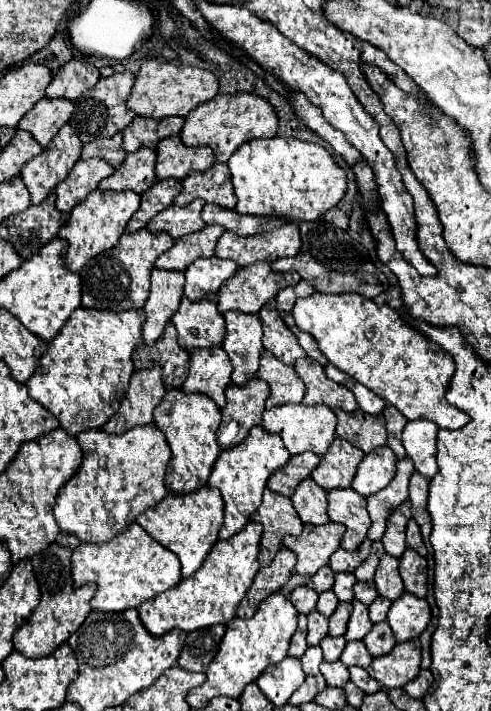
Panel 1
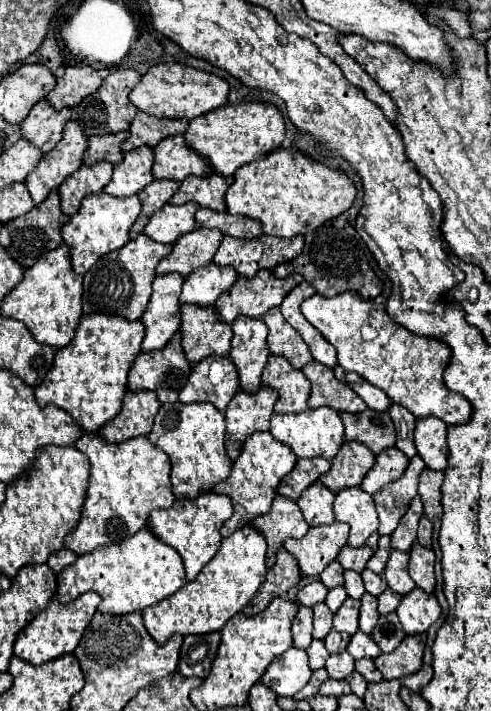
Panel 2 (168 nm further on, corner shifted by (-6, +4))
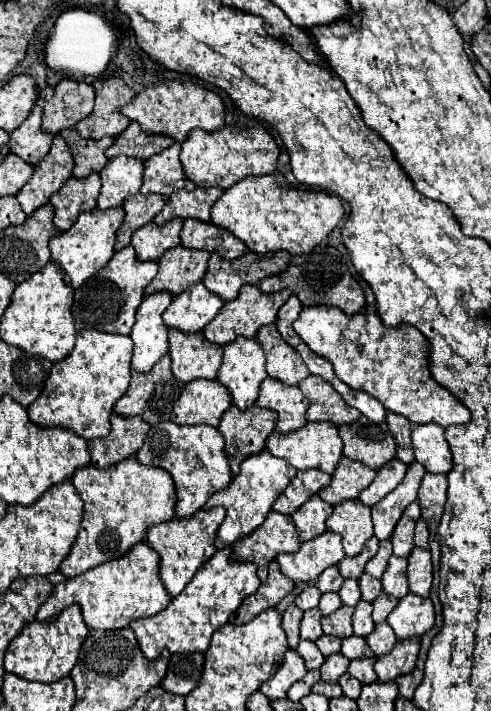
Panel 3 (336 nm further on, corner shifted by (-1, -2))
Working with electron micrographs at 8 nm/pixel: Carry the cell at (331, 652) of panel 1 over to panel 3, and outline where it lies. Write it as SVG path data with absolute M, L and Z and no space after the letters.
M322 635L318 641L316 641L318 649L322 651L324 657L332 655L332 653L338 653L340 651L340 639L338 637L328 637L328 635Z

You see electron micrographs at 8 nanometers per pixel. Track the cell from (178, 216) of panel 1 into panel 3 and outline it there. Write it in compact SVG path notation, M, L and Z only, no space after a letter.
M174 219L166 225L148 223L134 231L132 247L136 249L136 257L140 261L156 261L164 251L180 245L180 229L182 219Z

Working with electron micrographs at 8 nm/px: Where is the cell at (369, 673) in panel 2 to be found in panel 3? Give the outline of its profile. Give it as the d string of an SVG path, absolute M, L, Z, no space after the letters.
M364 657L364 659L352 659L348 665L348 673L356 677L360 683L374 683L376 673L374 673L374 661L376 657Z

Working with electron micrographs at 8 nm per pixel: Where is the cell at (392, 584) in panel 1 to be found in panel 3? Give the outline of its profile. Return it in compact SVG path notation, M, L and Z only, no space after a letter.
M392 555L388 561L388 567L382 575L382 591L402 599L408 595L408 579L406 579L406 559Z

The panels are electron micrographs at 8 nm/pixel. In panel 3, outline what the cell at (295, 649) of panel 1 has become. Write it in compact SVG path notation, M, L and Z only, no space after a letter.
M288 605L282 615L282 629L286 631L290 649L296 649L296 643L300 641L300 621L302 621L302 611L296 605Z

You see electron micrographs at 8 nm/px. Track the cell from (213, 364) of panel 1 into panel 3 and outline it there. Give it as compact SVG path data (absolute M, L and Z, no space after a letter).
M196 379L192 383L188 383L178 401L174 403L174 411L172 411L172 421L176 425L210 425L210 427L218 427L222 415L228 411L228 407L232 405L232 399L228 395L226 387L220 387L218 381L206 381L206 379Z

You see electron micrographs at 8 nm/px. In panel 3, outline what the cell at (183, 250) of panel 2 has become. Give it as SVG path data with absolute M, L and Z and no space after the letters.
M174 247L166 251L160 259L160 271L152 279L152 283L144 289L144 295L152 295L158 291L168 291L170 295L180 295L188 287L202 281L206 273L206 251L188 251L186 247Z

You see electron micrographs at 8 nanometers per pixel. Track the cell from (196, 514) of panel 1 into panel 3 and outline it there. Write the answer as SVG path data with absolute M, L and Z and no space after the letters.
M214 507L210 511L198 511L188 519L172 519L168 523L158 523L146 533L146 543L160 555L160 581L170 597L176 597L194 577L194 573L216 553L214 539L220 523L224 521L224 507Z

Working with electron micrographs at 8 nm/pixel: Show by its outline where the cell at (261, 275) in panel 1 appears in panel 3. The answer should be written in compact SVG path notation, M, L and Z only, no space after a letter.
M244 285L244 287L240 289L238 297L232 299L232 301L228 301L228 303L220 309L220 313L216 315L216 319L212 319L212 323L204 329L206 341L224 347L224 345L232 343L232 341L234 341L236 337L240 337L240 335L242 335L242 337L256 337L256 333L258 333L258 329L260 329L262 325L270 325L270 323L276 321L278 309L286 303L286 299L288 299L290 295L292 295L292 291L288 291L288 289L282 289L282 291L278 291L278 293L266 295L266 293L262 293L256 285Z

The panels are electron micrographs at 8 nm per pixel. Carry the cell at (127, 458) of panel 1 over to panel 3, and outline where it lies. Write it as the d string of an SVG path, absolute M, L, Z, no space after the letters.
M128 457L108 469L98 469L94 465L80 467L72 477L72 485L84 501L84 513L72 551L60 565L60 573L68 579L82 575L100 563L124 557L136 543L144 541L148 527L176 517L172 477L156 467L136 463L136 457Z

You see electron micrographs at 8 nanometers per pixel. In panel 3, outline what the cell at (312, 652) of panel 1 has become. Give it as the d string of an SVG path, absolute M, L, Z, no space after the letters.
M300 639L296 651L302 655L304 663L306 663L306 669L318 669L324 661L324 655L320 653L320 649L316 647L314 641L306 641L306 639Z

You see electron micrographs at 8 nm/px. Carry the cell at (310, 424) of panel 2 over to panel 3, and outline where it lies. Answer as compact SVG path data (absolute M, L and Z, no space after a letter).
M306 423L300 431L280 435L272 433L266 441L266 449L280 459L286 459L294 469L306 471L306 469L320 469L324 473L334 473L340 457L342 457L342 439L338 435L338 427L332 423Z

